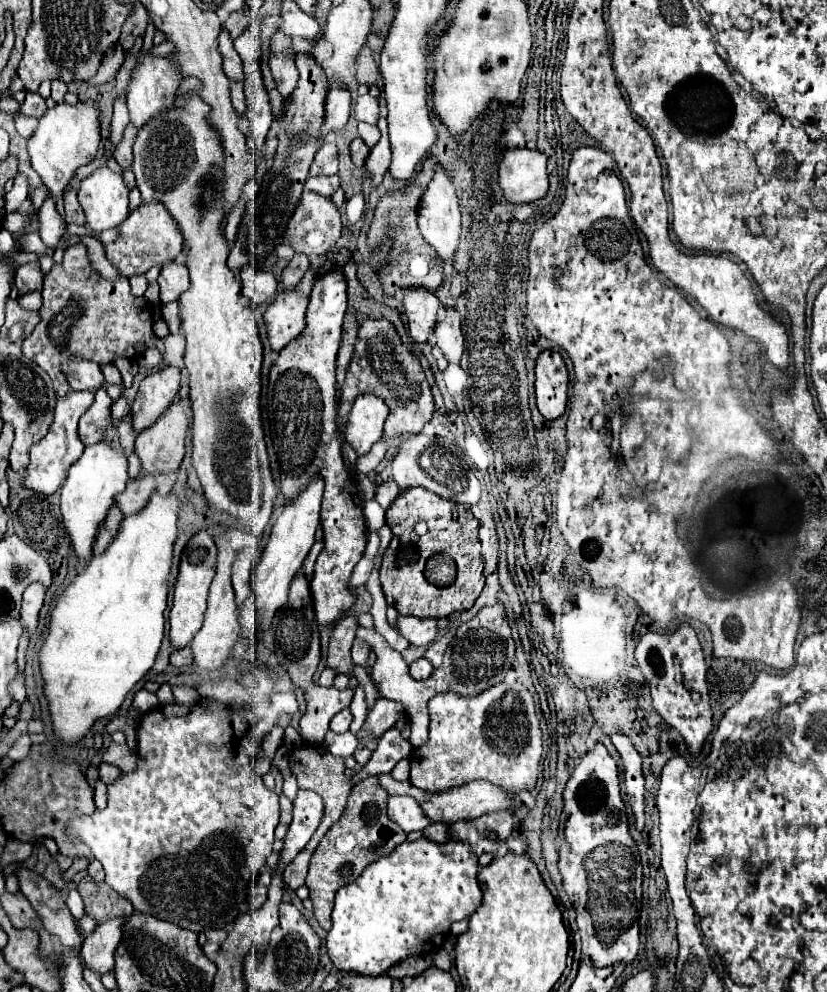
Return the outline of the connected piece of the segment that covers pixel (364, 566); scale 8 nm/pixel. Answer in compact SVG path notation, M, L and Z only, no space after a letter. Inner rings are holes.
M363 557L355 566L351 576L351 587L354 589L367 582L372 571L372 560Z

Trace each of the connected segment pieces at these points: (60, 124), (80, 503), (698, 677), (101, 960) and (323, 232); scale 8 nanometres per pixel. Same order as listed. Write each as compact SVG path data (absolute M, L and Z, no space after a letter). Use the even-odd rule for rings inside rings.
M93 101L77 103L77 105L55 105L53 109L47 109L39 119L37 129L27 139L27 153L31 159L33 171L43 179L45 187L55 197L56 209L63 219L65 211L61 203L61 193L67 185L67 181L73 177L75 169L81 165L87 165L99 147L99 111Z
M117 439L101 441L97 445L85 447L85 453L79 461L75 461L67 473L65 485L61 489L61 515L63 523L71 535L73 549L81 563L87 563L91 557L91 547L95 541L95 533L99 523L105 519L107 509L115 503L115 495L119 495L129 481L127 473L127 455Z
M685 623L675 631L649 631L641 637L635 649L635 659L651 687L653 707L671 727L683 735L691 755L697 755L713 731L713 721L707 687L707 665L695 629Z
M123 917L111 919L107 923L101 923L85 939L81 955L83 955L83 963L87 969L91 969L93 973L99 973L99 975L105 975L113 969L113 965L115 965L113 953L121 939L121 925L123 925Z
M305 191L301 195L301 201L299 201L293 217L289 219L289 225L287 225L283 241L287 245L291 245L297 253L325 255L335 247L339 235L341 235L341 219L339 219L339 211L331 203L331 199L321 197L317 193L311 193L311 191Z

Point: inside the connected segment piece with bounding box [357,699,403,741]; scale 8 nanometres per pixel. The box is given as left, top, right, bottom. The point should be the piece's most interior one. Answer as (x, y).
(385, 714)

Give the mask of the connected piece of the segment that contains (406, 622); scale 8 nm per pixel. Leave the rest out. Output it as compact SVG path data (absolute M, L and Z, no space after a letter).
M397 617L399 633L409 639L411 645L429 645L439 635L437 619L421 619L421 617Z

